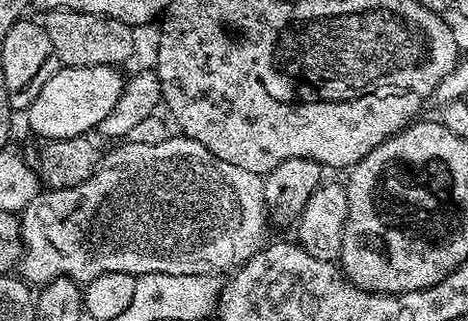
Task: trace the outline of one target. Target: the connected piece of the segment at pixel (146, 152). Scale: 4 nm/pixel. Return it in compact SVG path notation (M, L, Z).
M170 137L161 143L144 143L143 145L135 145L125 141L114 147L117 148L110 155L108 152L102 158L101 166L87 181L83 181L74 187L42 190L37 199L28 203L25 210L20 212L21 245L24 251L19 264L19 275L24 282L30 285L44 285L50 283L53 279L58 279L60 275L66 275L68 279L75 279L78 283L84 285L103 273L115 273L116 271L131 273L136 276L146 275L147 273L220 276L221 271L226 271L225 273L232 272L241 264L247 262L255 252L261 250L266 242L265 215L267 219L265 185L262 176L247 173L247 169L239 169L239 165L219 161L219 157L215 157L215 153L203 149L203 145L199 145L199 141L184 137Z

